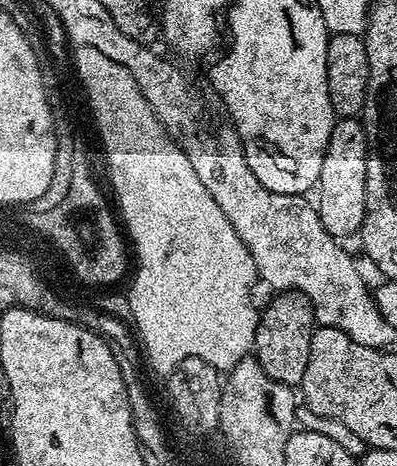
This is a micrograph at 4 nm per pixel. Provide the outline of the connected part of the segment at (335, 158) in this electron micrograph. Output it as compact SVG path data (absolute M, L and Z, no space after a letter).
M341 117L330 131L330 143L322 159L322 175L318 186L318 208L322 227L334 238L345 239L359 234L366 215L366 159L368 140L363 120Z

